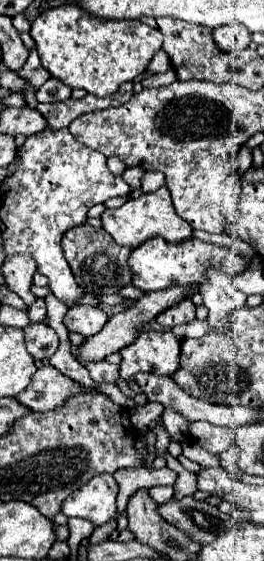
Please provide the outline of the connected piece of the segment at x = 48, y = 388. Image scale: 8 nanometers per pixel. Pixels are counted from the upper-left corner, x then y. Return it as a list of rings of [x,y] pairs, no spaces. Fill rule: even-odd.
[[[44,365],[32,375],[28,389],[16,399],[24,401],[24,405],[34,411],[52,411],[66,405],[70,397],[80,393],[98,393],[98,389],[84,387],[78,381],[62,375],[56,367]]]

